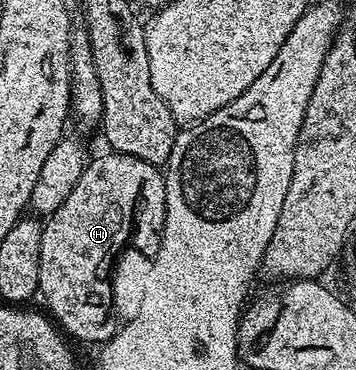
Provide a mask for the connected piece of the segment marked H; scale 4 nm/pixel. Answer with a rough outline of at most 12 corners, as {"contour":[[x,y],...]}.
{"contour":[[104,153],[41,227],[37,285],[70,339],[115,333],[113,267],[152,260],[164,173]]}

